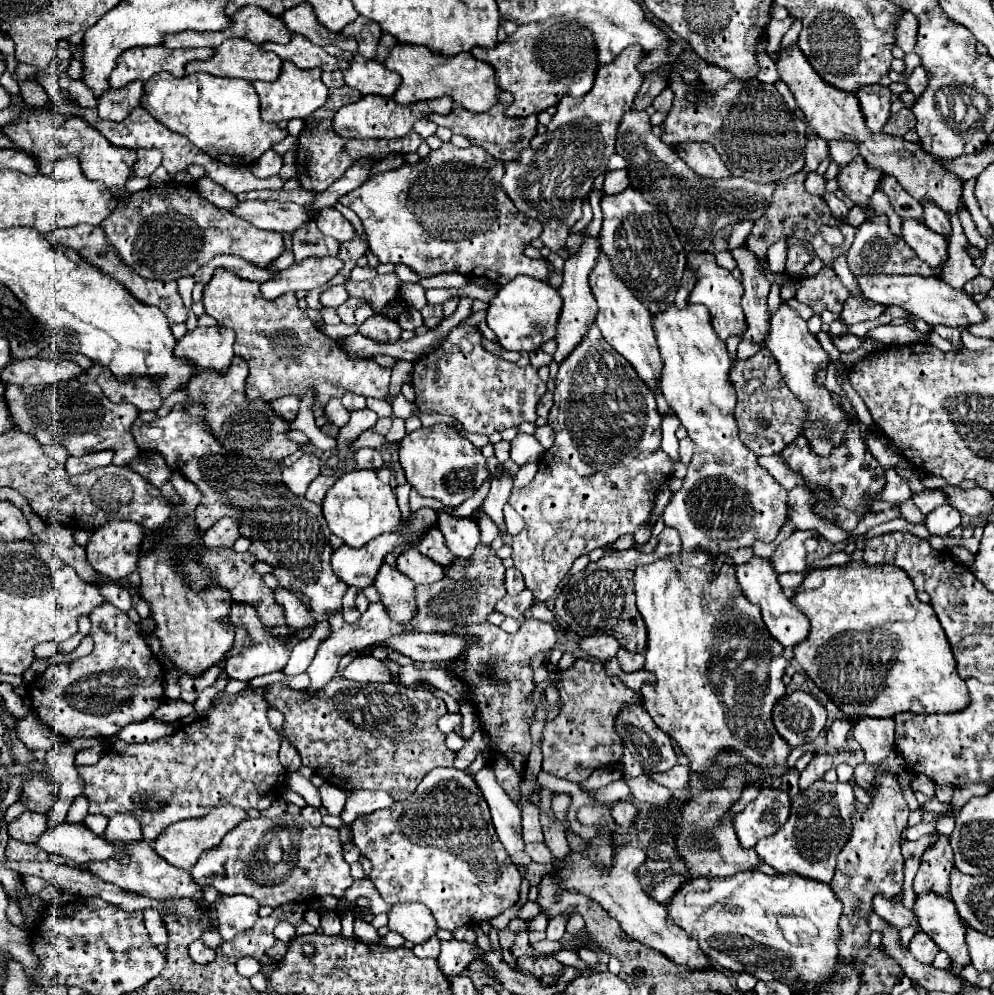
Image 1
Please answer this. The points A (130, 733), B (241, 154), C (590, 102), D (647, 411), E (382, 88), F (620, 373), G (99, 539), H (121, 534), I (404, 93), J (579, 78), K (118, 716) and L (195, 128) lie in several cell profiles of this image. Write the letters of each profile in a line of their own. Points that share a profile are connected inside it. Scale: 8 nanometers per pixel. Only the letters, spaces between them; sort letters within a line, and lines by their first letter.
A
B L
C
D F
E
G H
I
J
K

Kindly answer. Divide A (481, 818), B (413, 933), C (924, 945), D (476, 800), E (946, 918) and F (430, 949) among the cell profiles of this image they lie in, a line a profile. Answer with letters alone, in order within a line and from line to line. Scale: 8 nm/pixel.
A D
B
C
E
F

